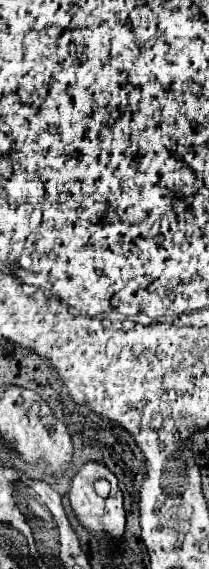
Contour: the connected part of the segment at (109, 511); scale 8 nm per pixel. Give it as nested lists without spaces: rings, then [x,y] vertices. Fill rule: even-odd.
[[[88,461],[84,463],[78,473],[72,477],[70,481],[70,503],[72,503],[72,509],[76,513],[76,517],[80,519],[80,523],[90,531],[90,533],[100,533],[100,531],[106,531],[112,541],[120,541],[122,533],[124,533],[124,507],[122,507],[122,491],[116,483],[116,475],[104,465],[104,463],[98,463],[98,461]],[[98,477],[106,477],[110,481],[110,495],[108,497],[100,497],[96,491],[94,491],[94,479]]]

